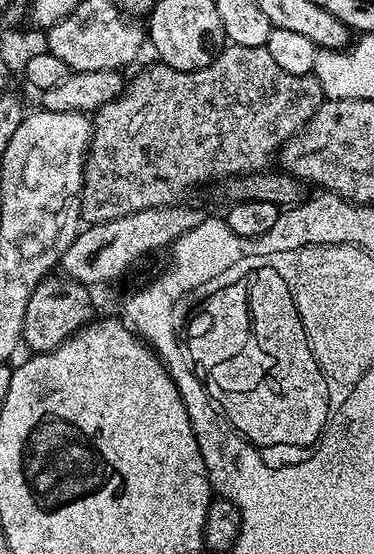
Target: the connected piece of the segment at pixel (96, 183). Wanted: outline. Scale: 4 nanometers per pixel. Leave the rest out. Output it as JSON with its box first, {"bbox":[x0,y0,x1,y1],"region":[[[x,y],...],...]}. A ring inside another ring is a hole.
{"bbox":[81,45,324,226],"region":[[[224,45],[215,58],[205,64],[205,68],[197,68],[193,72],[181,72],[177,68],[169,68],[164,62],[156,61],[155,66],[147,66],[135,79],[126,83],[123,93],[94,111],[91,123],[91,143],[87,149],[87,162],[83,166],[83,195],[81,196],[81,218],[84,223],[96,226],[109,220],[117,220],[135,212],[158,206],[173,206],[184,201],[183,198],[194,186],[203,186],[206,182],[235,178],[239,174],[258,174],[266,171],[278,155],[280,148],[299,131],[317,112],[324,102],[323,88],[314,73],[293,76],[293,72],[285,72],[269,56],[266,46],[249,48],[248,46]]]}

